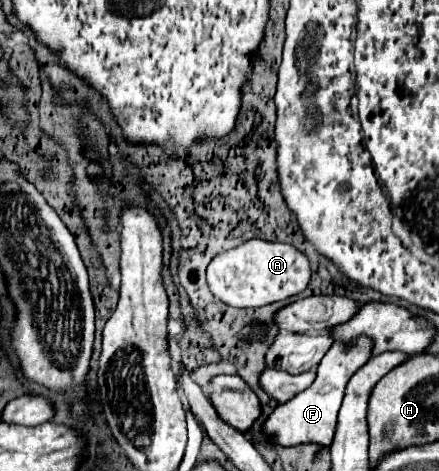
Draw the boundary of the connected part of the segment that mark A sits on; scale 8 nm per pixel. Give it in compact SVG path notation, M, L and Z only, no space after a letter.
M251 238L237 248L217 254L207 266L207 284L215 298L227 306L257 308L277 300L285 300L303 292L309 284L311 266L303 252L285 242L269 242L263 238Z

